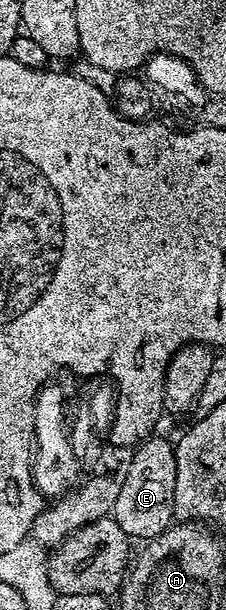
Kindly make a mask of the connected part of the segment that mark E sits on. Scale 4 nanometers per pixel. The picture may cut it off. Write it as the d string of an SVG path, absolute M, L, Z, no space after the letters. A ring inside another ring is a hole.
M151 435L133 450L126 474L121 474L120 495L116 495L113 518L131 539L149 539L170 528L175 520L174 496L176 495L175 446L162 435Z

